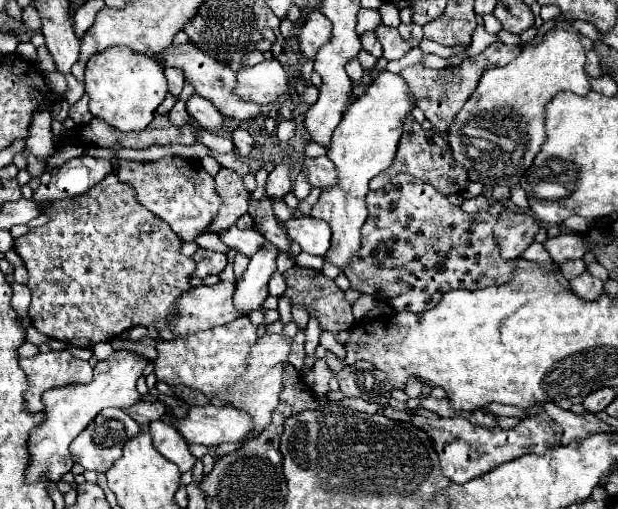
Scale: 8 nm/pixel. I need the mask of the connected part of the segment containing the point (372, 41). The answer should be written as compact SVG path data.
M369 30L365 34L361 34L361 44L367 52L371 52L375 58L381 58L381 44L377 42L377 36L375 36L375 30Z

